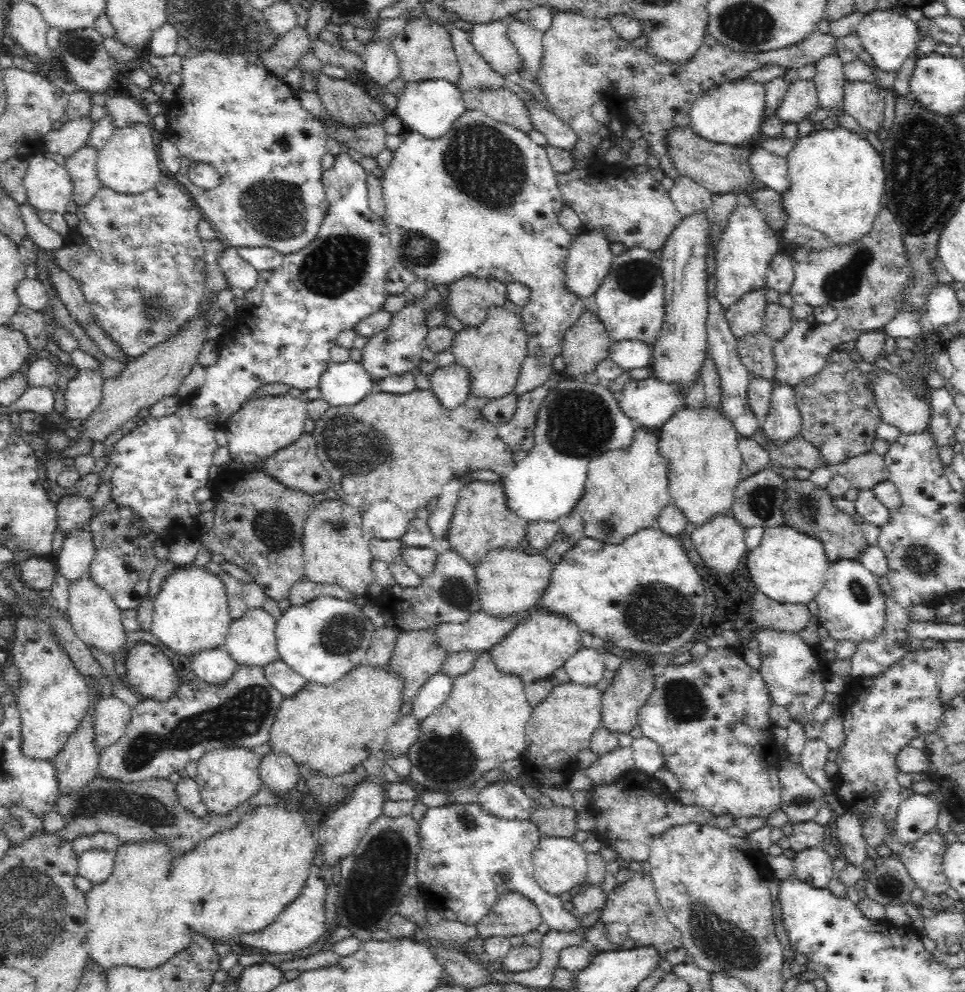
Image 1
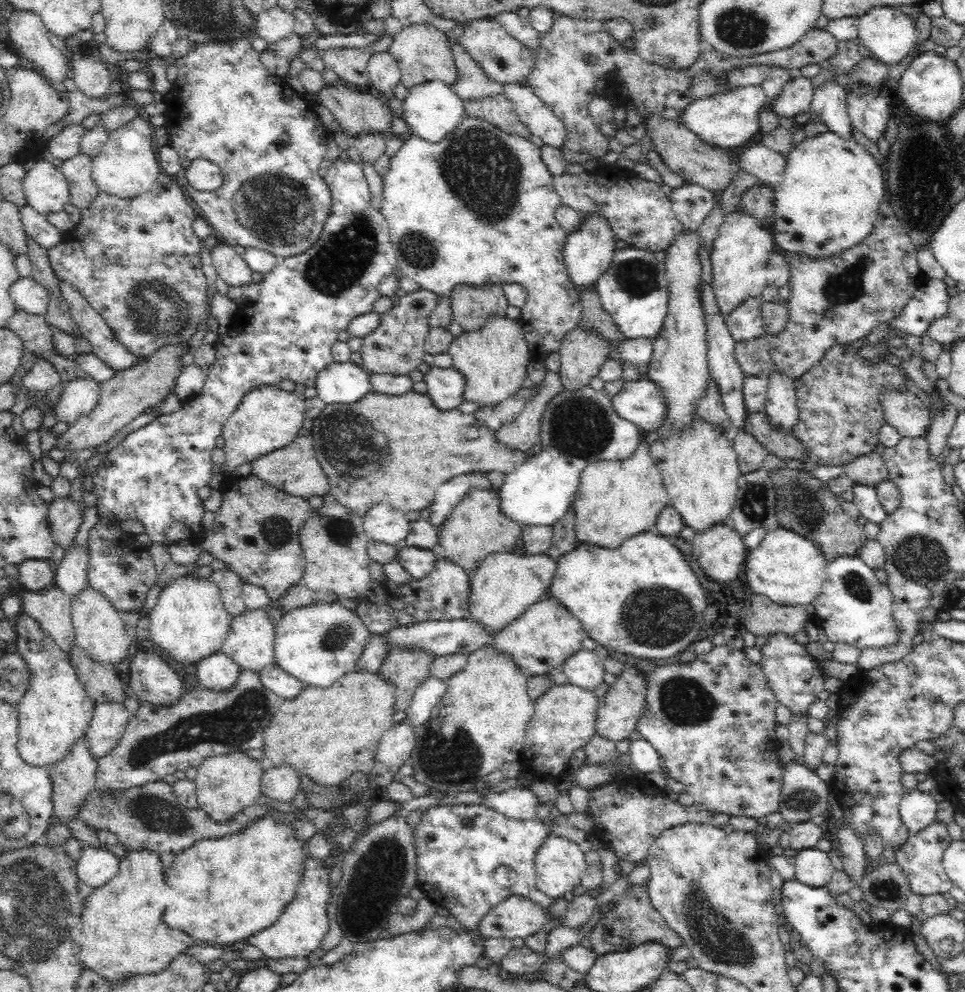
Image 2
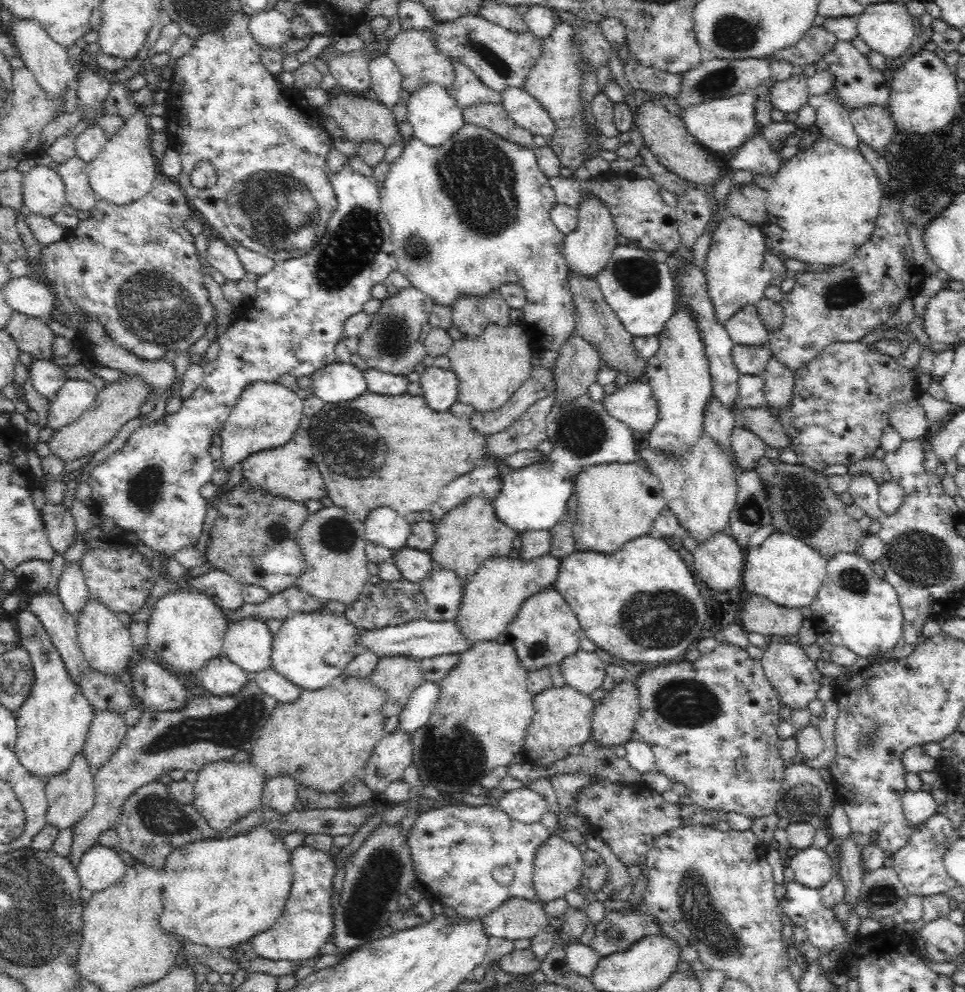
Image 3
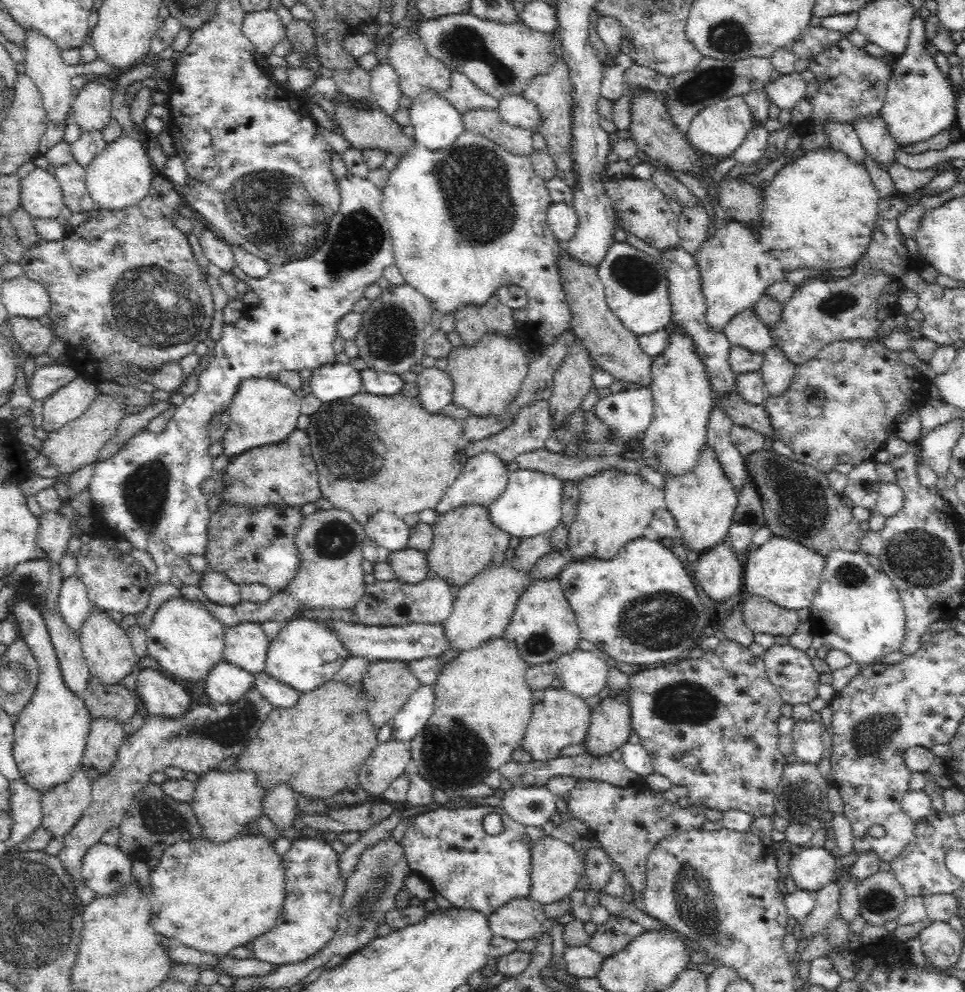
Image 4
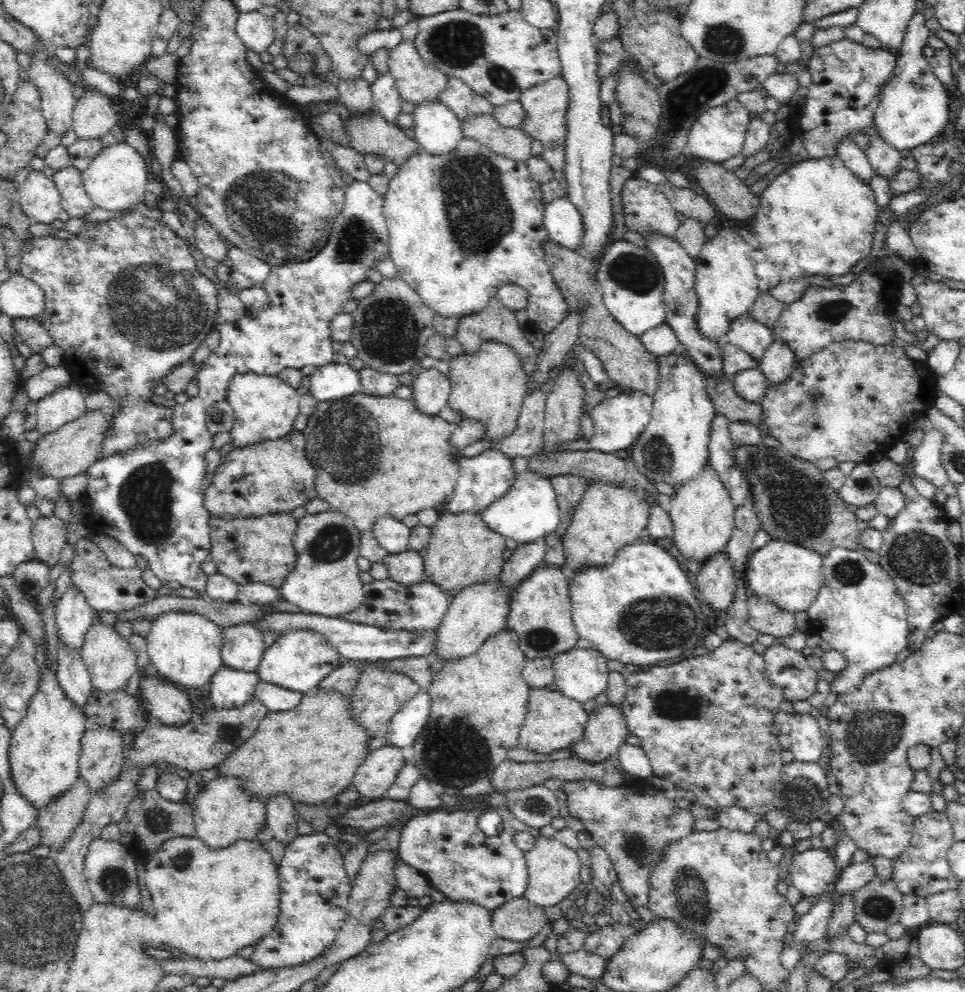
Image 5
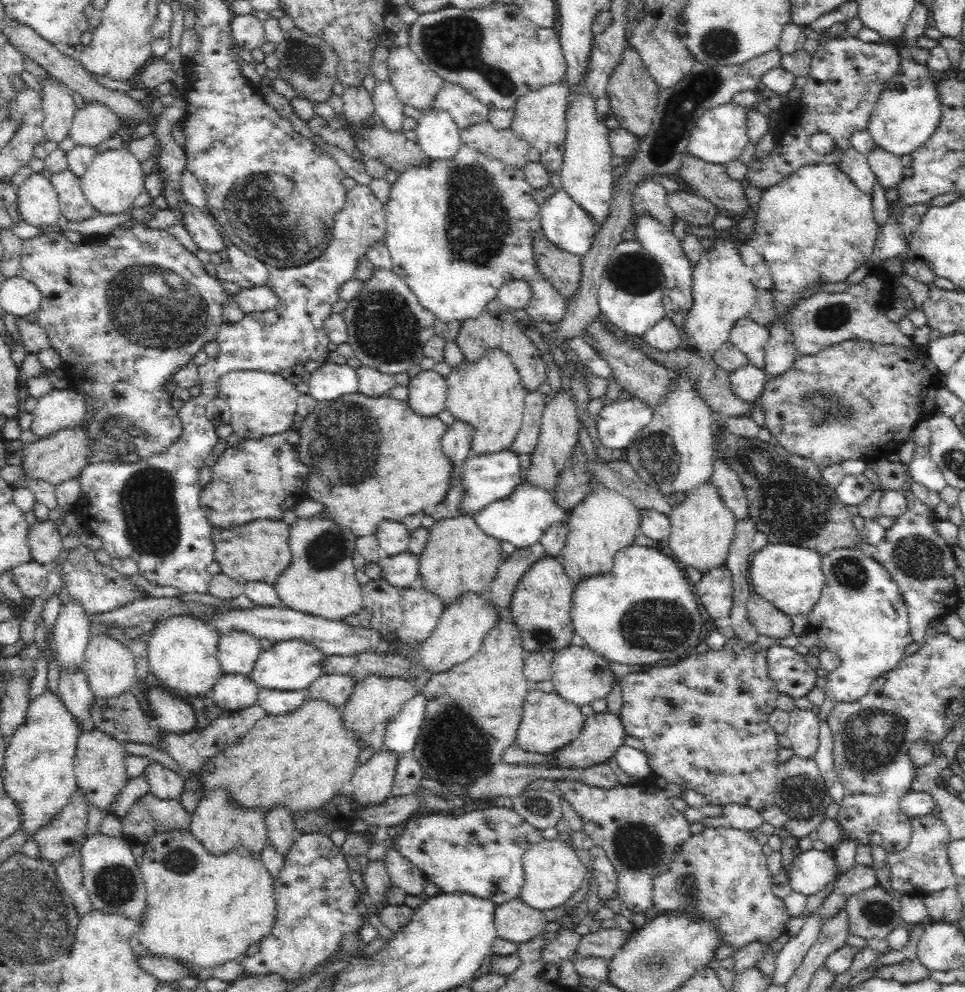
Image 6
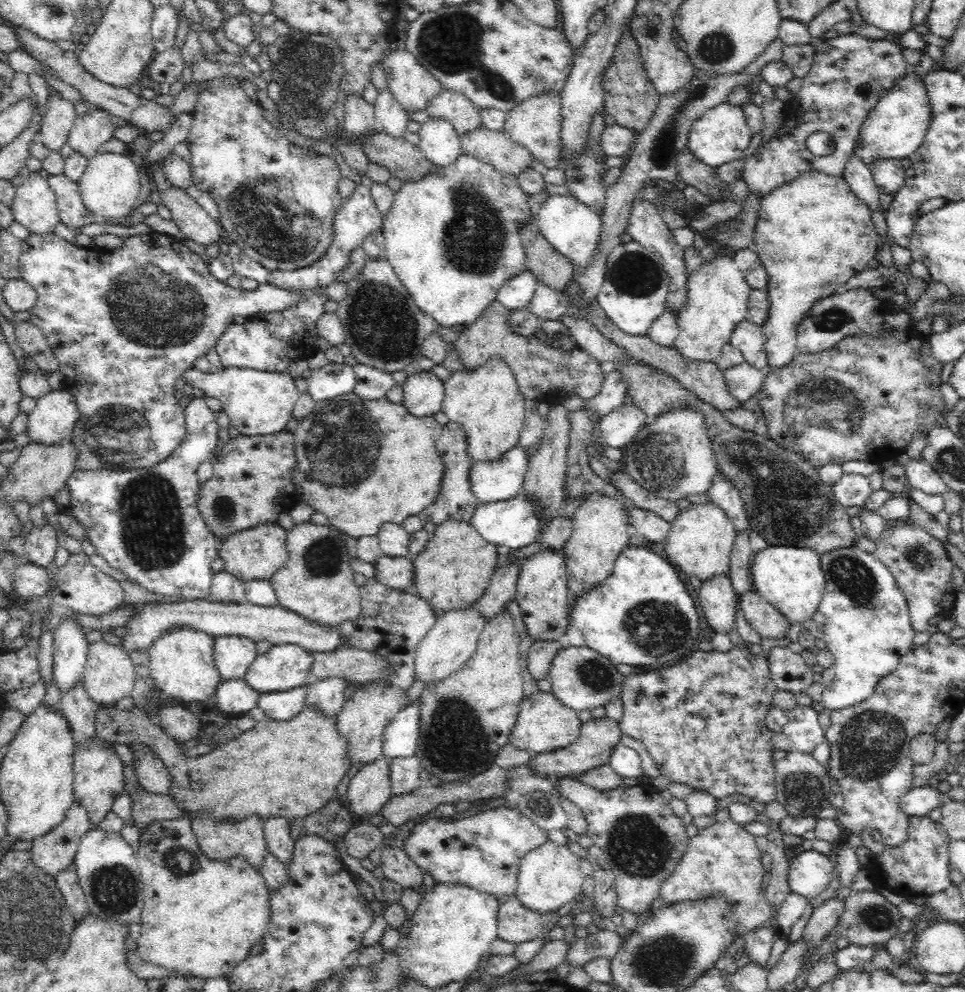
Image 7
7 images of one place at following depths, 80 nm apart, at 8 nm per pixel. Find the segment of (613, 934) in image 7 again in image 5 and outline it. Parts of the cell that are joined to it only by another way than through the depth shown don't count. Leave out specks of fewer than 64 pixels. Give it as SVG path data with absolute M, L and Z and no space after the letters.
M613 921L608 926L589 933L583 949L611 960L624 947L625 941L635 936L640 929L634 923L622 924Z

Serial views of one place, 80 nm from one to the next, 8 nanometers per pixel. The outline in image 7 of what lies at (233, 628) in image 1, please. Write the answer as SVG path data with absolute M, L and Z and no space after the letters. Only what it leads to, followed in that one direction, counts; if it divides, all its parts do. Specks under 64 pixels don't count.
M246 636L214 637L215 665L221 680L228 680L230 677L244 679L257 656L256 641Z

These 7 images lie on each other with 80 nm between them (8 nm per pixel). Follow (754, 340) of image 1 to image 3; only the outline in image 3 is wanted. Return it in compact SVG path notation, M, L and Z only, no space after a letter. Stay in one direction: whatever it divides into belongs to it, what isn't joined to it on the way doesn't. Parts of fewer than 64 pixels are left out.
M735 344L732 348L732 358L741 375L761 376L771 357L771 351L766 344L752 346Z

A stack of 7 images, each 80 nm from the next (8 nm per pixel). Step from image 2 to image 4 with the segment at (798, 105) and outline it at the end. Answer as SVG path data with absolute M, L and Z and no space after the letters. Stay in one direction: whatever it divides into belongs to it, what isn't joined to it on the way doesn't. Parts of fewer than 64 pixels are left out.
M794 71L786 76L775 75L764 86L764 91L774 106L778 106L780 110L792 110L800 100L809 97L806 86L804 78L798 71Z

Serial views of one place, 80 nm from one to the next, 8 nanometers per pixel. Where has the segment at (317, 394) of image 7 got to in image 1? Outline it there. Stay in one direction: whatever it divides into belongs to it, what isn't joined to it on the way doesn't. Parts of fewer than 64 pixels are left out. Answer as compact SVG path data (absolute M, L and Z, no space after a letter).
M352 359L342 363L331 362L322 372L319 384L321 397L330 407L358 404L374 389L371 376L362 363Z

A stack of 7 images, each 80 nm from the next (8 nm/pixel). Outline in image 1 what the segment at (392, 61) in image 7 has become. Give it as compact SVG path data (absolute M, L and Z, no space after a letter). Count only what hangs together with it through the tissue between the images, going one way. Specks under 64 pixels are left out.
M427 15L403 25L401 31L393 37L391 44L399 57L399 76L406 83L408 81L446 79L457 84L460 80L461 70L453 50L451 34L445 26L438 24Z

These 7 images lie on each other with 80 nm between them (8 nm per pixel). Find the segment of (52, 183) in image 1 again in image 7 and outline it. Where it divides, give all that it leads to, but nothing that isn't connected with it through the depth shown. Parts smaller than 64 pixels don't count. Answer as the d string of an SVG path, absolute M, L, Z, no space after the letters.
M38 172L23 177L22 184L16 187L10 210L14 220L34 234L50 232L59 222L54 191Z

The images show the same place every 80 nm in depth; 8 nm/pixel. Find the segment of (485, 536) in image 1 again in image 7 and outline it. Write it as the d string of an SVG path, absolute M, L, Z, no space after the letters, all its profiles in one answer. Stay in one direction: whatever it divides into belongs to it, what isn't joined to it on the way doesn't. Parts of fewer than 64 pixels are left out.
M446 520L438 524L426 548L413 558L416 596L431 602L438 617L448 610L475 604L498 568L496 547L484 540L470 521Z

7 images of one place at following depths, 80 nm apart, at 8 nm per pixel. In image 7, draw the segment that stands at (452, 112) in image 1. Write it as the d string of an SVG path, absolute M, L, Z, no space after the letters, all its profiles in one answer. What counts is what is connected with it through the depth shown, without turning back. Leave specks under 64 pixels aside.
M429 117L418 132L419 149L432 164L449 165L461 153L461 142L454 126L448 118Z

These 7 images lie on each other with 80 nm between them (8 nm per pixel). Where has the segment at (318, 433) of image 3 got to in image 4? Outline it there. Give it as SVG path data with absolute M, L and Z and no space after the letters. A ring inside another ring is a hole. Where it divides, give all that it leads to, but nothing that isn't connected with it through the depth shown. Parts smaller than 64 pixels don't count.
M363 390L352 398L322 403L318 412L313 413L309 418L309 427L305 431L310 437L310 448L317 465L322 495L332 503L334 508L351 512L362 527L366 526L375 512L382 511L384 508L396 513L400 519L412 512L436 509L436 504L440 502L444 492L454 484L467 466L471 458L467 451L475 441L464 436L464 420L455 420L444 414L428 412L420 403L418 396L411 398L402 396L401 393L394 396L376 396ZM547 448L523 452L514 458L521 470L536 470L551 473L568 483L578 485L582 478L592 476L601 469L618 468L627 473L638 473L641 467L638 460L619 460L610 457L602 459L568 459L561 453Z

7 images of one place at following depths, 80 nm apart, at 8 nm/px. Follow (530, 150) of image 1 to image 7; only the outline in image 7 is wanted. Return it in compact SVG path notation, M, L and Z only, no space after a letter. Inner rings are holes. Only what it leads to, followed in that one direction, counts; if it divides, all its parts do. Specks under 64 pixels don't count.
M461 153L456 157L455 161L452 161L449 165L438 165L435 169L432 169L429 173L421 176L419 179L414 177L406 177L401 180L400 188L393 192L393 203L390 210L384 215L384 222L382 228L382 234L385 238L387 262L390 267L394 269L394 272L398 275L398 278L408 292L414 297L416 305L424 311L424 313L434 317L437 323L446 327L451 327L459 324L470 324L474 322L485 310L485 308L497 298L500 287L514 276L528 272L527 266L527 254L526 247L522 243L522 228L530 222L535 222L537 218L534 218L532 214L532 207L528 204L528 198L530 195L522 189L520 181L518 181L518 175L506 175L496 169L494 164L484 163L480 161L478 157L472 155L472 153ZM537 281L535 293L528 306L529 312L542 322L545 320L560 320L569 312L571 306L568 296L556 289Z

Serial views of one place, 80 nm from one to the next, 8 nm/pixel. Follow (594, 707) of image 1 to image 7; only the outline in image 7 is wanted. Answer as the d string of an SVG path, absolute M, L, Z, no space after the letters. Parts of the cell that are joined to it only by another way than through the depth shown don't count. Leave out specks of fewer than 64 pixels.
M537 691L531 696L524 696L520 703L520 712L516 726L512 728L511 742L520 750L542 754L568 747L577 740L582 722L574 709L558 700L552 692Z

